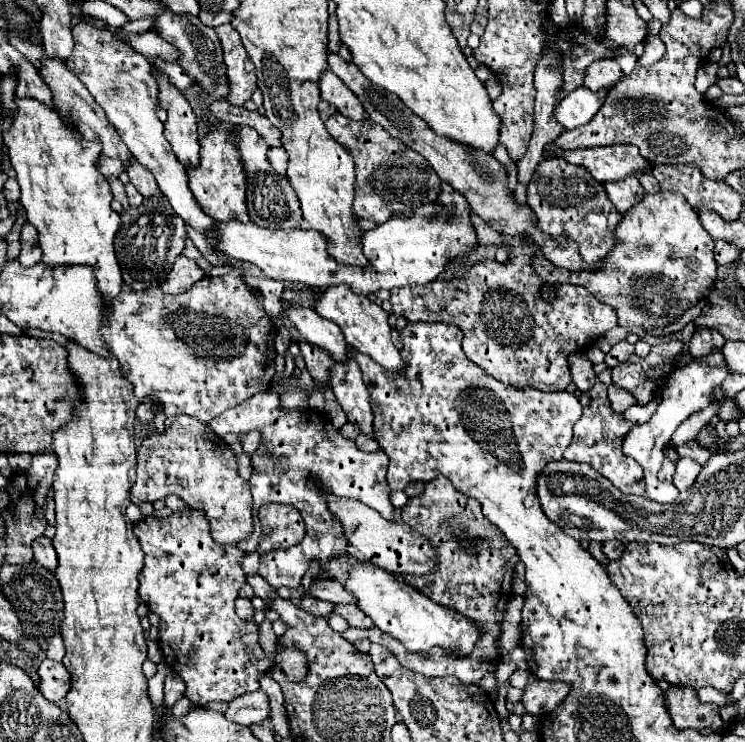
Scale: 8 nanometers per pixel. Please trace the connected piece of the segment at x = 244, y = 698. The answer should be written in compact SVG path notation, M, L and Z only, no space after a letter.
M256 690L252 694L242 694L228 704L226 718L244 726L260 724L270 714L270 700L264 690Z

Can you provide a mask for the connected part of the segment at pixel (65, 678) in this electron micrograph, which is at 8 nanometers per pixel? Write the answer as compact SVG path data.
M46 658L38 666L38 674L40 674L38 688L40 688L42 696L54 704L60 704L64 700L66 692L70 690L70 672L66 670L66 666Z

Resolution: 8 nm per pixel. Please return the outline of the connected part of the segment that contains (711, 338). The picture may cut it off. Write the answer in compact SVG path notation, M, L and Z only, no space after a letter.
M696 328L690 344L688 344L688 352L692 356L704 356L706 352L710 352L710 348L718 344L718 348L722 348L724 344L724 336L716 330L716 328Z

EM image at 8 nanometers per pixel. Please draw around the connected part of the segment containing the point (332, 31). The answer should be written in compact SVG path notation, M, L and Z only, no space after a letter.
M332 14L328 18L328 50L330 52L338 52L338 46L340 46L340 34L338 34L338 20L336 16Z

